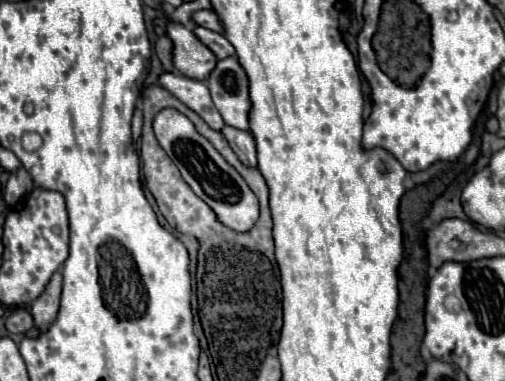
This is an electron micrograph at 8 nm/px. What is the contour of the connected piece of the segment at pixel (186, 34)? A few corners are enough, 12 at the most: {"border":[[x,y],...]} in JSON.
{"border":[[168,23],[176,69],[208,79],[216,55],[180,23]]}

